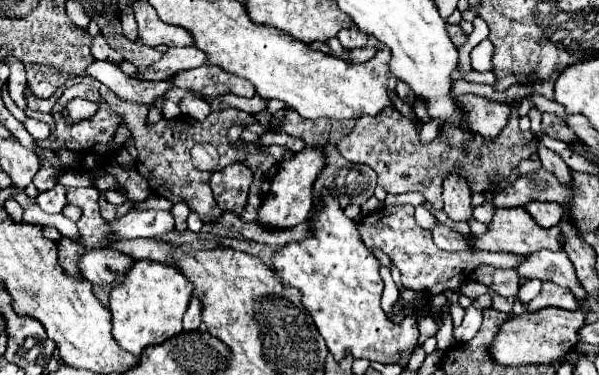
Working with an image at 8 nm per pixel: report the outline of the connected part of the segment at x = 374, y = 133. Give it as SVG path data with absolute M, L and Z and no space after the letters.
M386 107L374 117L358 117L352 133L342 137L336 147L344 159L370 165L378 175L378 185L388 193L396 193L396 189L416 189L434 209L442 210L442 183L448 173L466 173L466 177L470 175L472 187L478 189L476 193L496 191L512 175L512 169L534 153L538 139L530 131L522 133L518 119L518 115L510 115L506 127L496 139L476 135L476 143L472 143L468 149L448 149L450 145L446 145L442 137L434 139L432 143L422 143L416 121L404 117L394 107Z

